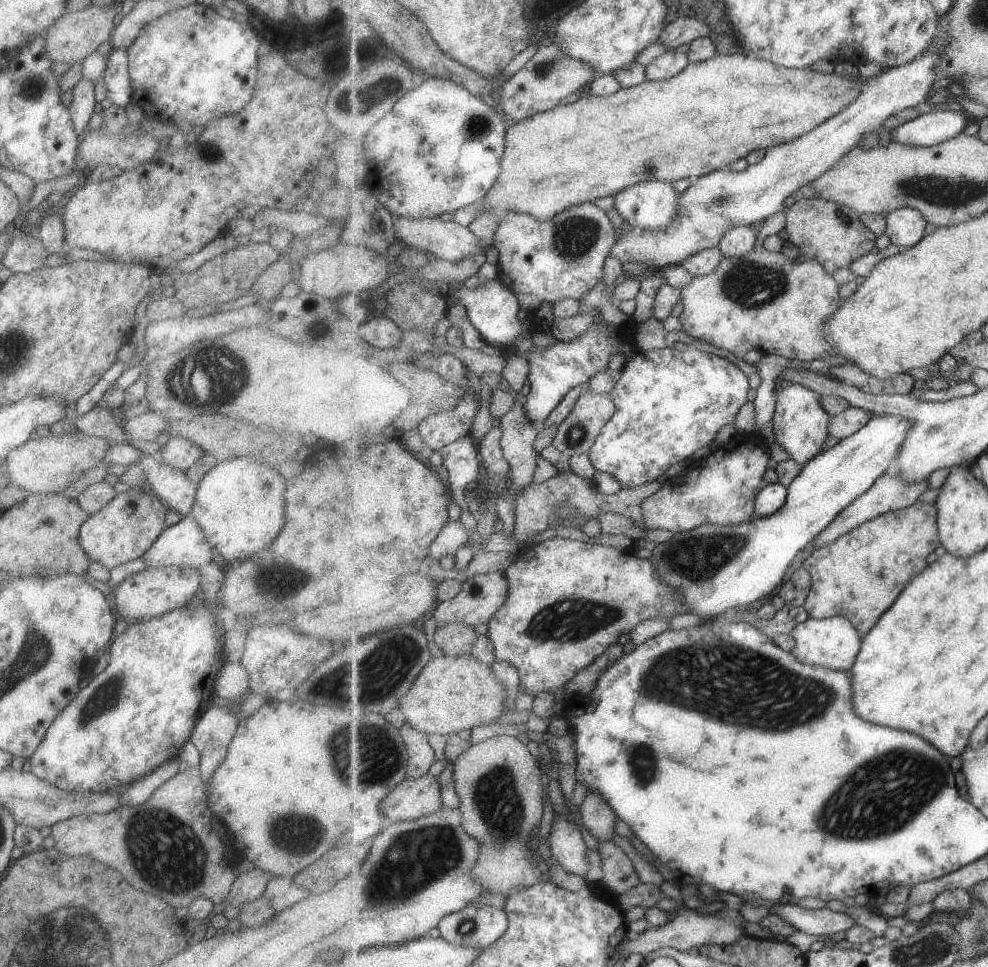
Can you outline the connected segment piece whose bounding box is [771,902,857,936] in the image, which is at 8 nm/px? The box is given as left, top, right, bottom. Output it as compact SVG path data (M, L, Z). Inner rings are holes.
M787 902L772 904L774 912L799 931L813 935L831 935L840 931L849 931L857 925L857 920L847 914L825 909L805 909L804 907Z

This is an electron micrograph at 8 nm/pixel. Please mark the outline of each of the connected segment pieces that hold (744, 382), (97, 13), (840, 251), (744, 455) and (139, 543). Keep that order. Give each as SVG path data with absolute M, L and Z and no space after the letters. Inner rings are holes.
M673 347L638 350L629 362L625 362L621 373L615 389L610 393L616 400L616 414L607 422L588 455L596 471L611 474L622 482L624 488L636 488L657 480L673 464L713 443L720 431L734 422L737 412L748 402L751 388L749 376L739 366L691 347L685 352Z
M92 3L82 10L65 13L43 36L49 59L53 63L67 62L69 64L83 61L100 44L110 40L118 15L118 6L99 7Z
M815 197L801 199L790 206L786 217L789 241L801 252L796 260L818 259L831 274L835 269L848 267L856 258L871 253L878 245L877 234L864 224L861 215L833 201Z
M725 444L713 448L709 456L691 464L683 478L667 482L643 502L646 526L650 530L681 533L706 523L723 526L750 522L769 459L761 444Z
M129 488L116 496L98 512L91 514L78 531L80 548L91 561L110 570L126 562L141 558L145 550L163 531L164 515L168 509L148 488Z

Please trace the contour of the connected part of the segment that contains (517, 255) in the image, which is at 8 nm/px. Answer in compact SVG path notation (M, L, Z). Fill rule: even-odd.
M593 203L576 205L548 222L510 213L494 237L494 249L500 254L497 272L501 282L516 292L528 314L543 302L553 305L565 298L580 300L606 278L606 262L619 235L609 214Z

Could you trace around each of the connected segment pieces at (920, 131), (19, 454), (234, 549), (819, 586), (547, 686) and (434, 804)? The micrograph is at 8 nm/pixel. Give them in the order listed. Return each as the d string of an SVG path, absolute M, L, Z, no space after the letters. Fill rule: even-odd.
M931 112L917 116L891 132L891 141L915 147L931 147L957 137L967 128L969 112Z
M49 434L45 438L27 440L24 444L9 450L3 460L8 485L27 494L62 494L70 482L75 481L82 472L98 464L109 446L105 438L83 436L83 434L73 434L73 436Z
M233 458L219 462L213 466L196 485L193 506L189 515L194 518L201 533L215 552L215 556L223 566L243 561L243 558L259 552L267 546L277 534L283 524L283 478L269 466L259 464L249 458Z
M918 501L905 509L881 514L834 542L815 549L802 564L802 567L812 575L813 582L812 591L804 608L815 619L827 619L838 615L849 618L864 638L901 597L908 585L928 568L927 558L931 553L942 546L938 526L939 514L937 502L929 504Z
M548 534L541 543L516 552L516 558L505 574L510 584L510 596L488 623L487 635L495 646L496 661L515 666L521 676L520 688L527 695L553 692L564 686L577 672L603 654L609 644L618 642L621 632L631 634L642 621L654 617L671 619L689 612L688 607L680 602L680 593L657 577L656 567L650 560L635 558L631 549L622 551Z
M427 774L422 778L413 779L408 777L389 798L385 798L385 814L392 822L417 821L421 818L436 814L443 809L444 800L442 799L443 786L440 776Z

